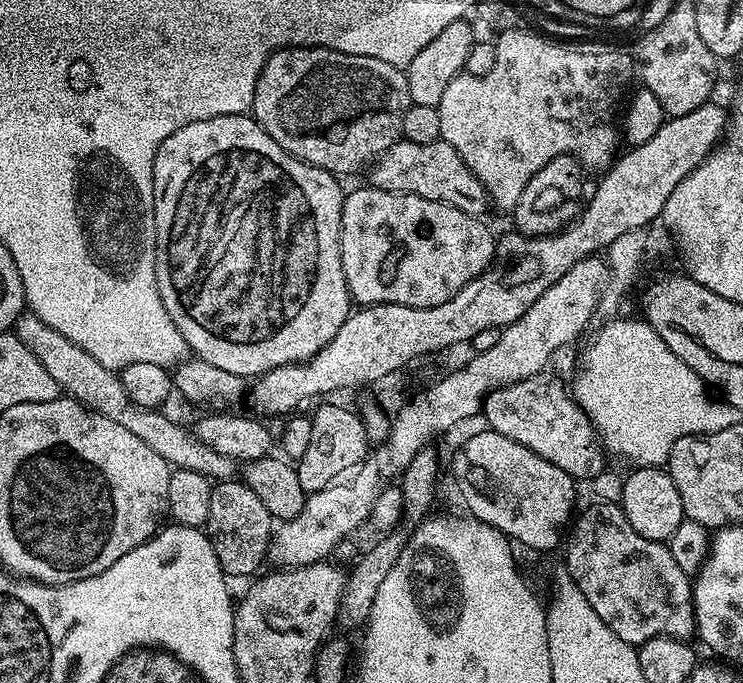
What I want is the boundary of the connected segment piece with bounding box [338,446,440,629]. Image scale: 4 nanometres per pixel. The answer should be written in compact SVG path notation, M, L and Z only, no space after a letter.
M435 447L423 448L406 466L398 480L398 487L404 499L404 518L389 533L381 535L379 540L368 552L364 553L352 572L347 575L344 583L344 593L340 599L340 614L338 617L339 627L359 629L368 620L370 610L374 606L374 594L378 594L378 586L386 579L386 574L390 574L399 554L408 544L413 533L426 517L433 511L432 503L436 500L436 479L440 476L440 460L436 457Z

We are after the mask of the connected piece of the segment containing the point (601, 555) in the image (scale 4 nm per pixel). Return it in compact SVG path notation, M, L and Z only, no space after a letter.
M592 502L592 505L581 515L580 513L577 515L571 527L569 538L570 542L564 548L564 551L566 550L564 566L568 569L572 581L578 586L578 590L582 590L582 594L586 594L586 602L590 602L590 606L594 606L594 610L598 613L598 618L602 618L602 622L606 622L606 626L610 626L610 630L614 630L614 634L618 634L618 638L639 646L655 636L669 636L670 638L686 641L691 641L696 636L696 615L694 614L694 602L692 601L693 577L680 569L678 562L675 561L674 556L670 554L667 545L663 541L642 538L637 530L634 529L634 526L630 525L630 520L626 518L624 509L619 503Z

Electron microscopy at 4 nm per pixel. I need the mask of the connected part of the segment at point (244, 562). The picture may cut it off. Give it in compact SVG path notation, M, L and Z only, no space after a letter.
M243 479L221 480L210 494L206 535L214 546L214 554L225 576L252 578L261 571L260 563L265 563L268 546L274 535L274 521L266 506L262 506L262 498L258 498L258 494L254 494L254 490L250 490L250 486L246 486Z

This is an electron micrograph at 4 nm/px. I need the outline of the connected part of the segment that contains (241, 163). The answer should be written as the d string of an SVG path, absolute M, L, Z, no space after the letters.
M226 114L225 116L211 116L198 122L190 122L190 126L182 126L182 130L174 130L174 134L170 134L170 138L166 138L162 142L162 146L158 146L158 154L154 154L154 182L156 183L154 222L156 223L156 277L158 278L158 294L162 298L162 306L166 306L166 314L170 323L178 326L185 345L191 351L193 348L196 351L193 353L199 359L210 362L210 366L218 366L218 370L230 370L231 372L241 374L249 374L248 372L252 372L251 374L263 374L273 372L276 368L281 368L287 364L299 364L310 359L315 352L325 348L336 337L342 322L346 322L348 313L353 311L354 308L352 295L348 292L348 287L346 286L346 274L342 274L340 227L342 226L342 206L344 205L346 192L345 189L340 189L341 181L337 177L318 166L310 166L306 162L294 158L286 150L282 150L282 146L278 146L278 142L274 142L274 138L270 138L270 134L266 134L264 127L251 115Z

